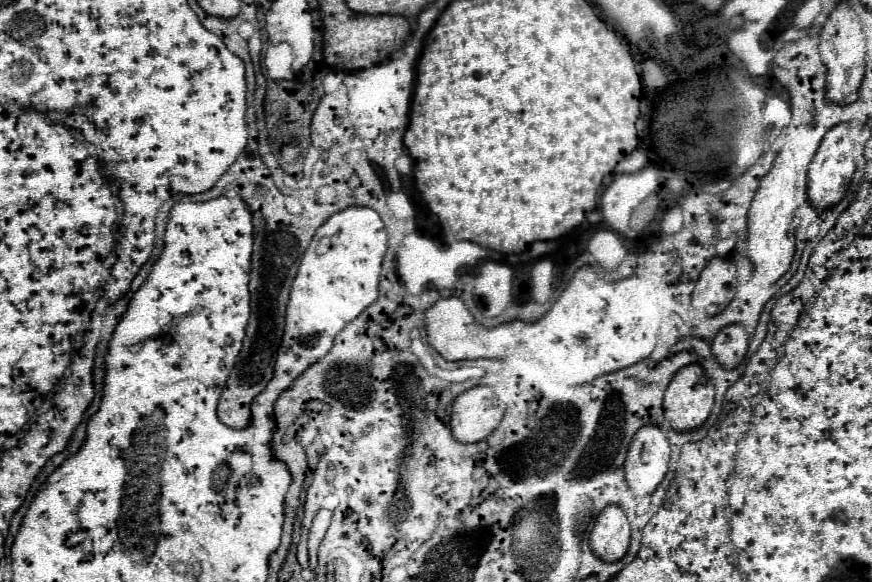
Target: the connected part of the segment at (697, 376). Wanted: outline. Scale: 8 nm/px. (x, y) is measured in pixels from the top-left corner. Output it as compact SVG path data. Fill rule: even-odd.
M701 365L679 369L665 391L665 417L675 431L691 431L703 425L713 409L713 385L705 385Z

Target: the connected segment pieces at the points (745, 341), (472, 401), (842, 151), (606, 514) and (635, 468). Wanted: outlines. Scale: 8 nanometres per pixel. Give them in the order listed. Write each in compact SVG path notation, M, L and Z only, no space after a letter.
M727 325L723 327L711 345L711 351L715 359L725 369L733 369L739 363L743 363L749 347L749 333L741 325Z
M477 385L461 393L451 409L451 431L461 443L477 443L489 437L501 423L505 405L493 397L493 389Z
M839 123L833 129L829 129L825 133L813 161L809 163L807 195L815 209L827 209L827 207L837 205L845 197L845 191L851 183L851 177L855 173L855 155L853 155L853 143L849 139L847 129L849 129L847 123Z
M607 505L597 517L597 523L589 537L589 545L599 559L613 563L627 553L629 535L631 535L631 525L623 509L617 505Z
M657 425L641 427L627 451L625 481L639 497L651 495L663 481L669 465L669 443Z

